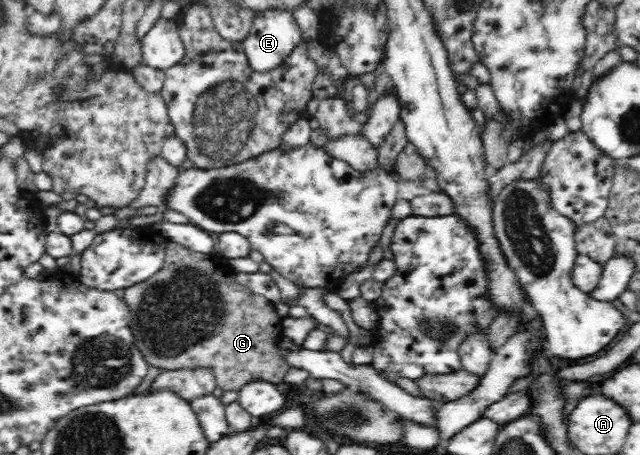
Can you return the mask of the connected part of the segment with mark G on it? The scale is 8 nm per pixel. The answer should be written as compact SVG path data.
M169 242L165 247L162 267L142 283L125 288L124 301L131 315L135 345L150 366L163 371L211 367L221 390L240 390L257 380L278 384L291 369L280 358L276 343L282 337L281 323L274 303L235 279L235 269L224 257L211 251L198 253L183 245Z

